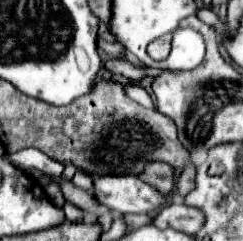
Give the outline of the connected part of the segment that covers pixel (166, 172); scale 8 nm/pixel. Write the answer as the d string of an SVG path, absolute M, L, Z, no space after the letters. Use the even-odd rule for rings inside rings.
M147 164L145 172L139 178L147 184L153 184L161 192L173 192L175 188L175 170L169 164Z

